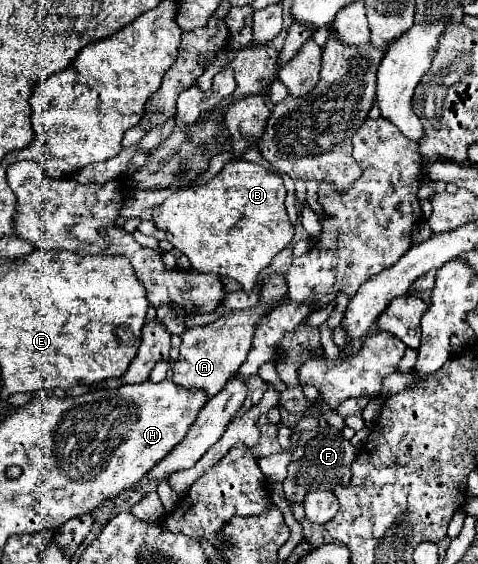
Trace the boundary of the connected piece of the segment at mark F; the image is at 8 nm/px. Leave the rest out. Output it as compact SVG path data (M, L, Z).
M325 425L321 431L317 431L317 435L313 439L307 441L305 455L301 459L295 459L295 461L289 463L289 475L283 481L287 501L289 503L303 501L307 491L335 489L335 487L343 485L343 483L347 483L347 479L351 479L349 469L351 469L351 463L353 463L355 455L357 455L357 449L353 445L349 445L349 441L345 441L341 431Z

